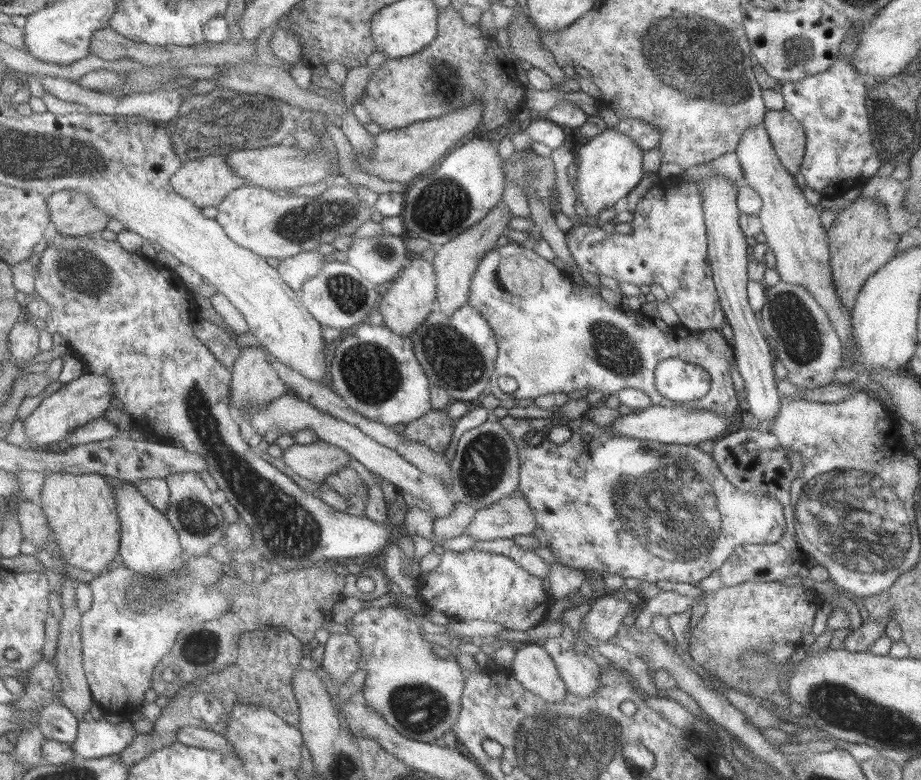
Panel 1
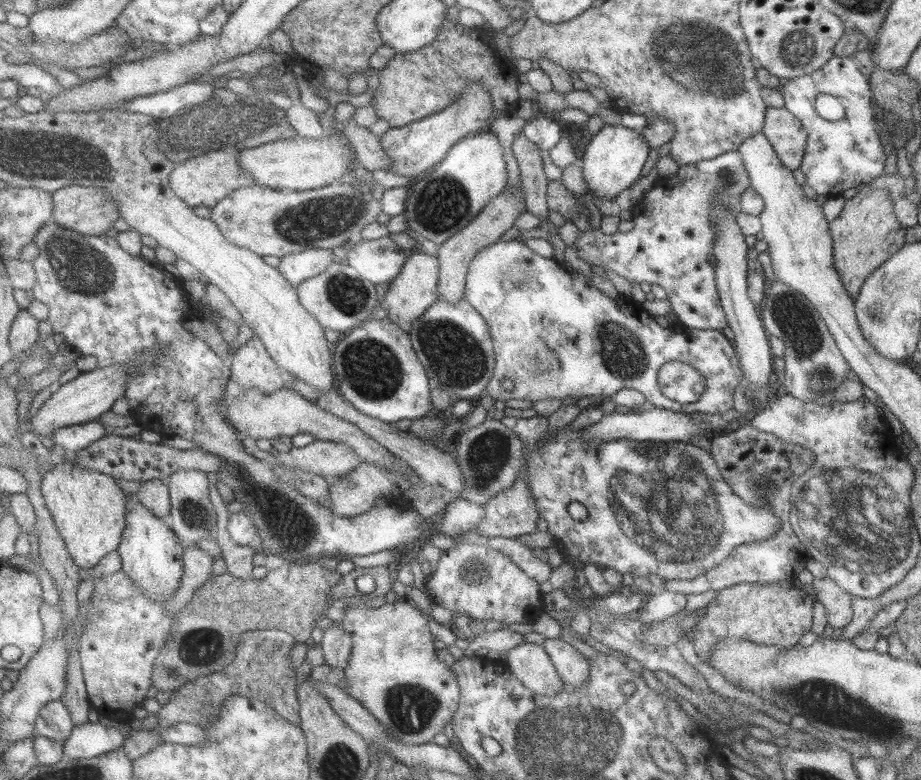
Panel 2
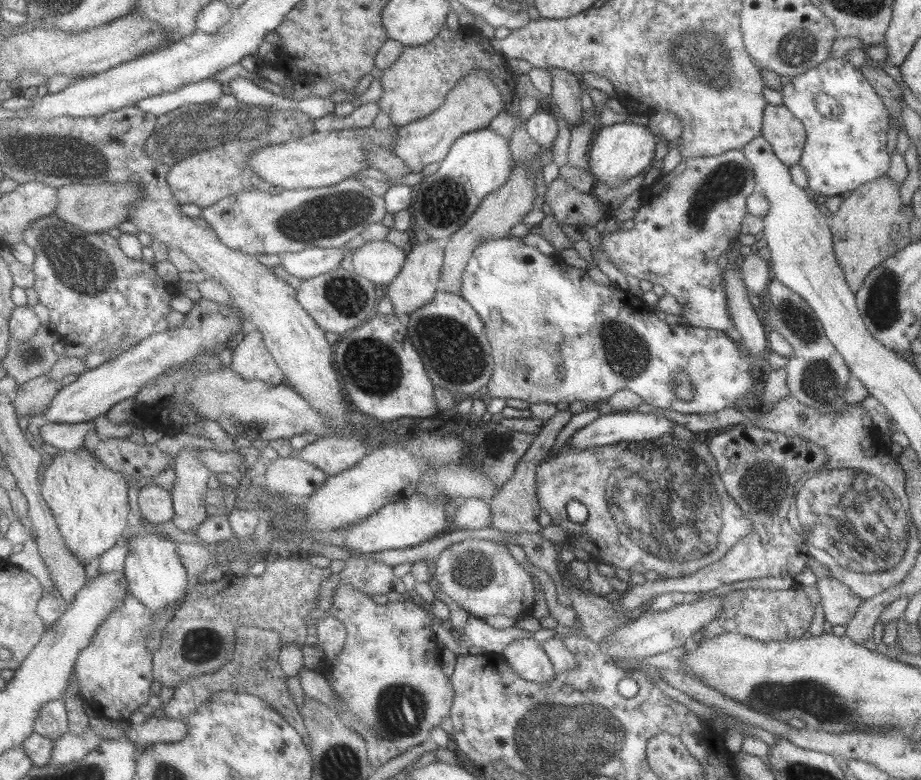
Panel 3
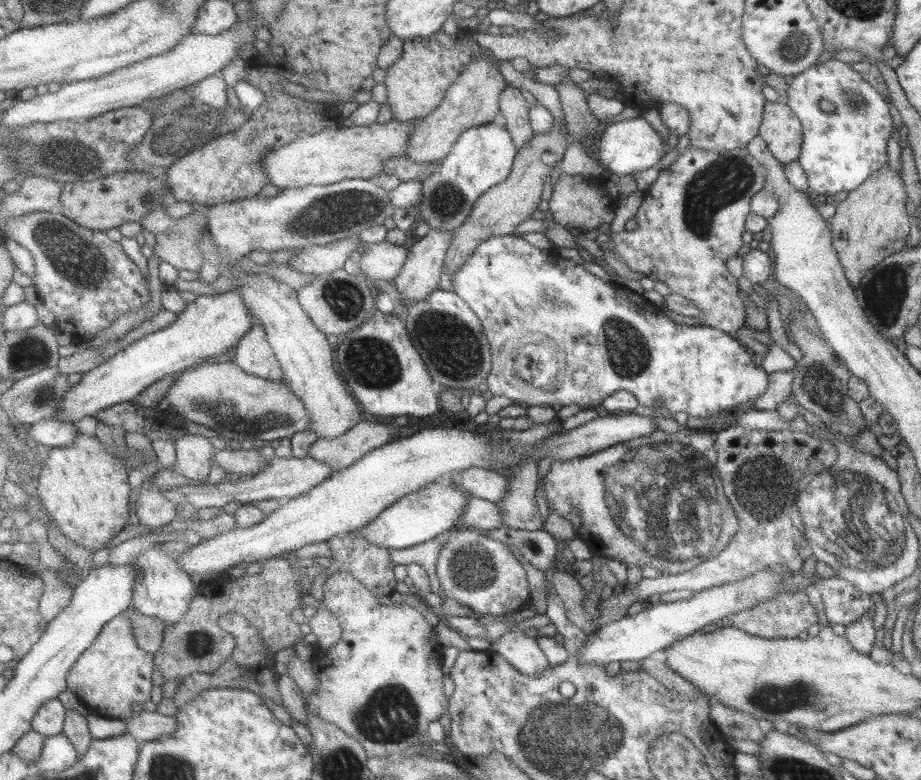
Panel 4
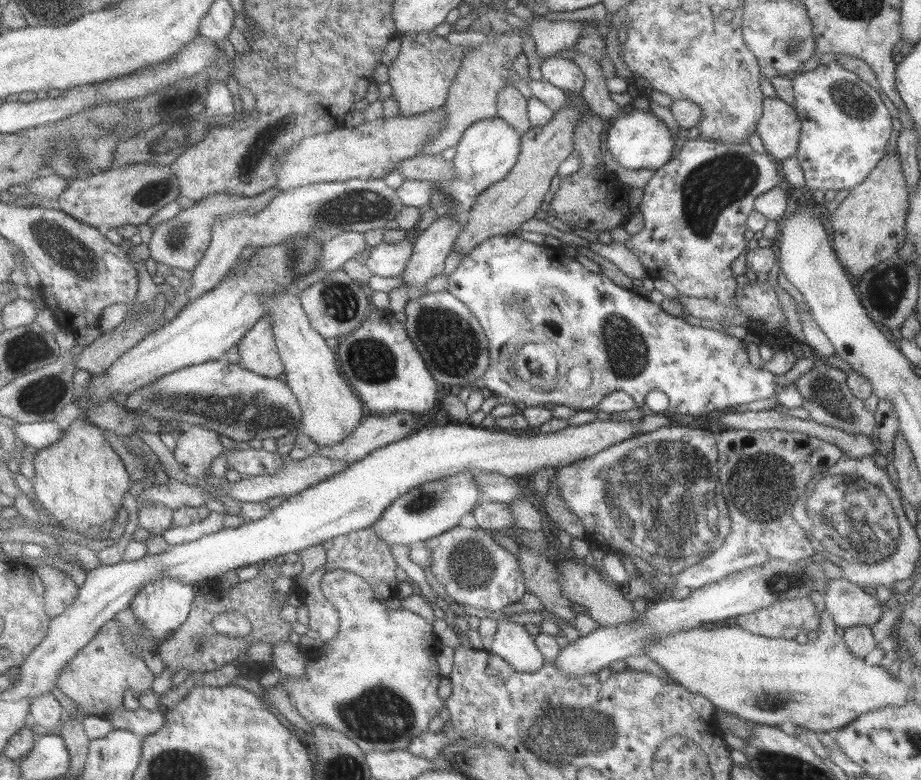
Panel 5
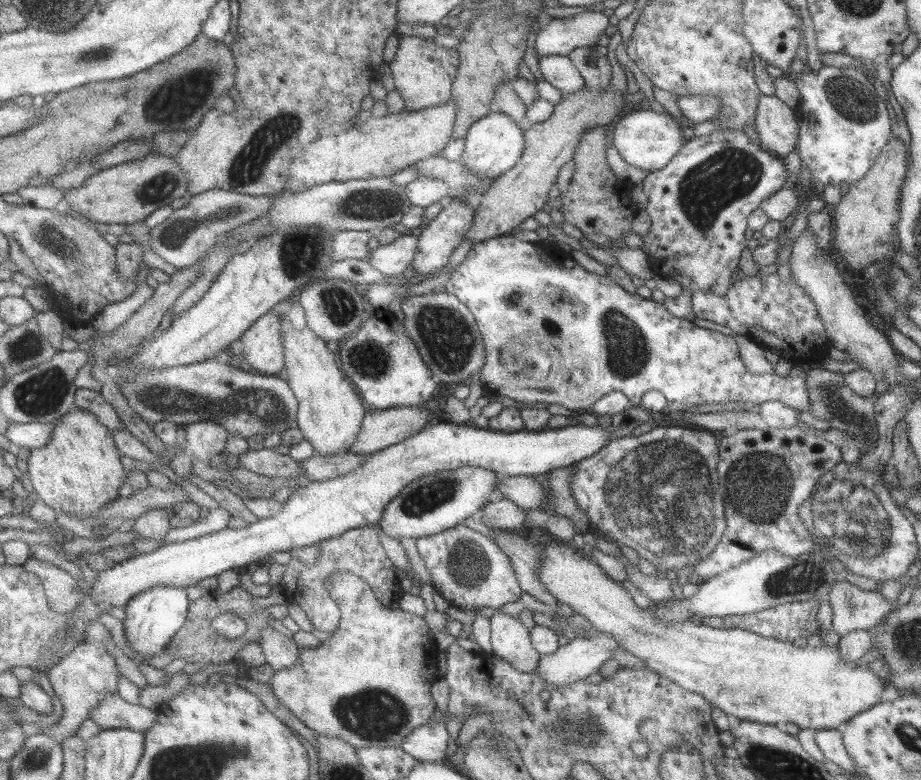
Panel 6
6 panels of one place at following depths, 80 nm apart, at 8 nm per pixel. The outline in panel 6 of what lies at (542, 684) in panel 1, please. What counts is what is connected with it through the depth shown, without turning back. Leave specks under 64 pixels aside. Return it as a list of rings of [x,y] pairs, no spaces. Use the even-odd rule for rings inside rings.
[[[497,610],[488,619],[491,653],[508,662],[517,672],[535,670],[540,654],[531,647],[529,632],[519,618]]]

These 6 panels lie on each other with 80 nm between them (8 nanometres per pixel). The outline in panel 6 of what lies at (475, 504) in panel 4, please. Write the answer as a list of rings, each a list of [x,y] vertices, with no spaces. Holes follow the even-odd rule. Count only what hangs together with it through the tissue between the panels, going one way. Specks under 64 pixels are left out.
[[[501,498],[499,502],[485,504],[485,507],[481,509],[481,515],[476,520],[479,520],[479,522],[483,520],[491,528],[515,531],[524,528],[525,514],[526,512],[523,512],[511,500]]]

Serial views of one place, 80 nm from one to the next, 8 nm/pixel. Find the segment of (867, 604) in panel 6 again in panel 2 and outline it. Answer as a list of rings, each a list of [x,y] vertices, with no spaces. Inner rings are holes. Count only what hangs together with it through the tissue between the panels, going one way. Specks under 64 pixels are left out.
[[[828,576],[814,578],[810,587],[816,594],[816,600],[824,606],[826,622],[833,629],[842,629],[852,617],[852,595],[837,586]]]

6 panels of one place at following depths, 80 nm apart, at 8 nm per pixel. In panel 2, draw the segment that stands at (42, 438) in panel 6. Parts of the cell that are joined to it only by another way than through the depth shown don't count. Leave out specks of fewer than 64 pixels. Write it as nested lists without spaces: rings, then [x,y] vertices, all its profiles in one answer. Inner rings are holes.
[[[87,421],[73,426],[64,426],[52,434],[54,444],[59,444],[67,453],[79,452],[96,440],[107,435],[105,426],[99,421]]]

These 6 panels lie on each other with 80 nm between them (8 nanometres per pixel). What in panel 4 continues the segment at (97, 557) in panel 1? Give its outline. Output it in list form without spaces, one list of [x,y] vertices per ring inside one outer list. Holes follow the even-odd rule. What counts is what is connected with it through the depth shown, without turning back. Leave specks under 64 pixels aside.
[[[79,433],[73,444],[49,448],[48,457],[39,462],[39,496],[61,533],[93,553],[107,548],[107,543],[132,522],[129,498],[133,490],[127,471],[128,466],[97,437]]]

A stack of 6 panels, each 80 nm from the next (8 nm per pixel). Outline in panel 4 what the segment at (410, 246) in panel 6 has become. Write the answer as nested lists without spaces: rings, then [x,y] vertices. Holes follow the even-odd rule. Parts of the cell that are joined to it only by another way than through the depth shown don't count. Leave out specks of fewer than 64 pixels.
[[[387,241],[381,244],[366,245],[361,250],[361,259],[357,264],[359,270],[363,270],[373,279],[393,282],[402,268],[406,265],[409,256],[405,246],[391,244]]]

